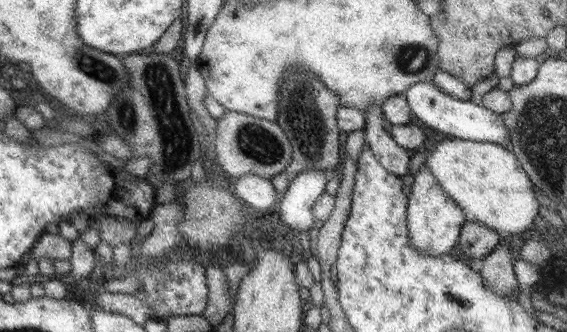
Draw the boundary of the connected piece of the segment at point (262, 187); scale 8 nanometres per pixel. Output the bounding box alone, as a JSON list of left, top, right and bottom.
[231,174,276,212]

